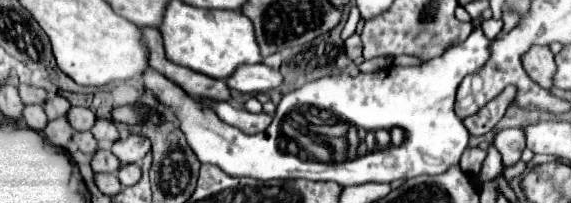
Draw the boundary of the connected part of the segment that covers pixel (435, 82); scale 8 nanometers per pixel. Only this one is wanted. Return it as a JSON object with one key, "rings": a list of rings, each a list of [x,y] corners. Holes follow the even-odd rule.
{"rings":[[[479,26],[467,38],[467,46],[457,44],[449,48],[441,58],[433,58],[421,66],[391,66],[391,70],[383,68],[371,74],[361,72],[355,78],[347,74],[339,74],[339,76],[325,76],[321,80],[307,82],[305,86],[281,98],[269,128],[255,136],[243,134],[241,130],[221,122],[213,108],[209,108],[203,102],[199,104],[199,100],[191,98],[185,90],[181,90],[177,84],[173,84],[169,78],[155,72],[153,68],[147,68],[143,72],[143,84],[145,90],[151,92],[161,106],[169,108],[175,114],[181,130],[187,136],[187,142],[191,144],[201,164],[213,164],[231,176],[249,176],[257,180],[305,178],[305,180],[333,180],[341,186],[351,186],[351,184],[365,184],[365,182],[393,182],[397,178],[415,178],[421,174],[443,174],[451,164],[459,164],[459,158],[469,144],[469,132],[455,116],[453,110],[455,92],[463,76],[477,72],[487,62],[487,56],[489,56],[489,40]],[[379,128],[383,130],[401,128],[405,134],[401,146],[369,148],[365,134],[375,132]]]}

